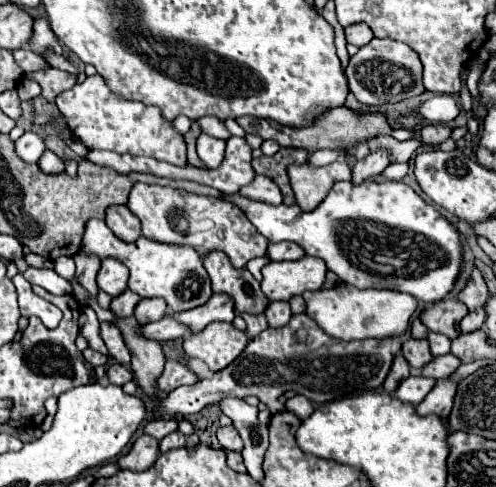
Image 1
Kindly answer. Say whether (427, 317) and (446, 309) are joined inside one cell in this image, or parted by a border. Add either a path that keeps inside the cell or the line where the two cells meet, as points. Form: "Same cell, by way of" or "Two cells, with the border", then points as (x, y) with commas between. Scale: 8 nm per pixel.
Same cell, by way of (436, 310)

